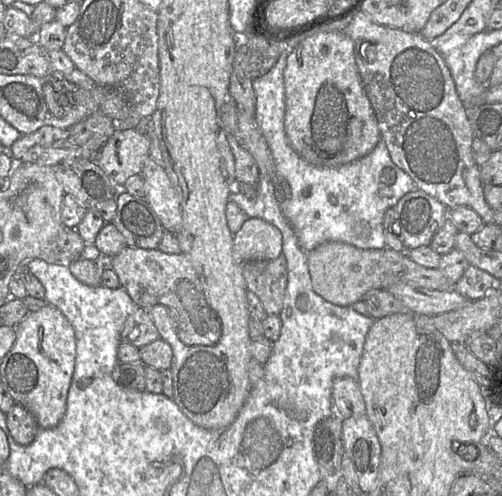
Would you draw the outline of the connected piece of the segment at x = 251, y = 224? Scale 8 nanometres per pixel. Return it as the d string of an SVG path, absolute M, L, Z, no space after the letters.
M248 218L233 235L233 254L241 264L276 259L282 254L282 234L262 219Z

